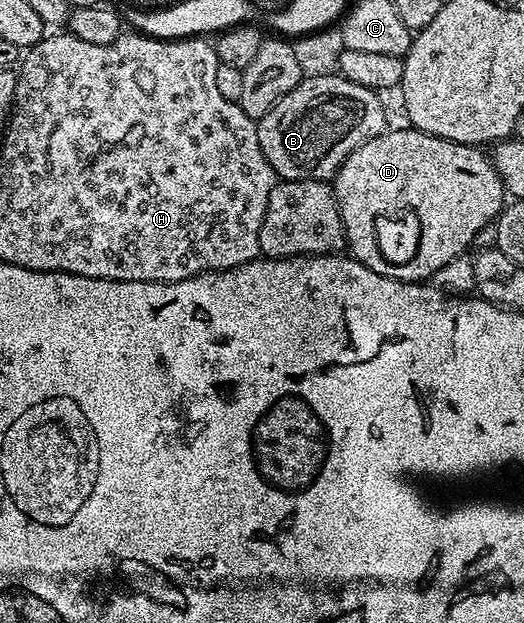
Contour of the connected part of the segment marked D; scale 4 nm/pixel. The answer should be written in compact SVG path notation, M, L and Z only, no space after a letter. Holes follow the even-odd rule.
M412 127L404 128L390 128L375 139L355 147L355 151L351 151L351 155L347 155L347 159L338 167L337 175L331 184L339 215L343 219L348 252L379 275L387 275L396 281L425 283L436 278L437 272L447 267L451 259L462 256L472 246L475 235L480 230L496 222L507 204L507 194L492 160L486 154L484 157L481 154L484 152L478 146L448 141ZM355 201L363 201L363 237L367 239L373 235L373 243L357 243L357 237L353 233Z

